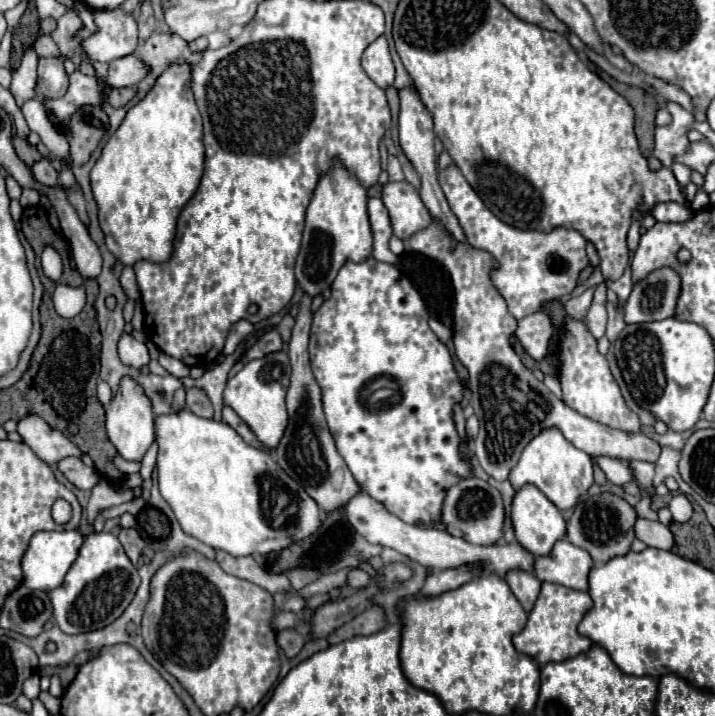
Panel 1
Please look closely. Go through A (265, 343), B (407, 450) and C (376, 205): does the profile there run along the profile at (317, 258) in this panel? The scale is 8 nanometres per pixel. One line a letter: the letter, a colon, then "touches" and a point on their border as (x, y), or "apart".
A: apart
B: touches (344, 263)
C: touches (370, 226)

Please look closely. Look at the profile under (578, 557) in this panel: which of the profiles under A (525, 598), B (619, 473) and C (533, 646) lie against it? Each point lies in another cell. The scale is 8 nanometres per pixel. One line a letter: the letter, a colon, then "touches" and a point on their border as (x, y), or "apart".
A: touches (536, 577)
B: apart
C: touches (565, 586)

